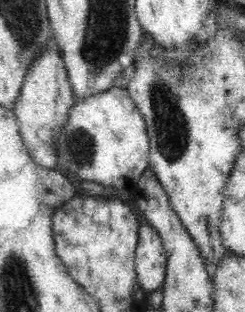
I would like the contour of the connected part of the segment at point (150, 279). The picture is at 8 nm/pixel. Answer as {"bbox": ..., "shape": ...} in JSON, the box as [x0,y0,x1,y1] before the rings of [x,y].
{"bbox":[135,225,167,294],"shape":[[[150,225],[138,227],[135,268],[139,288],[149,294],[163,287],[166,279],[167,256],[159,233]]]}

